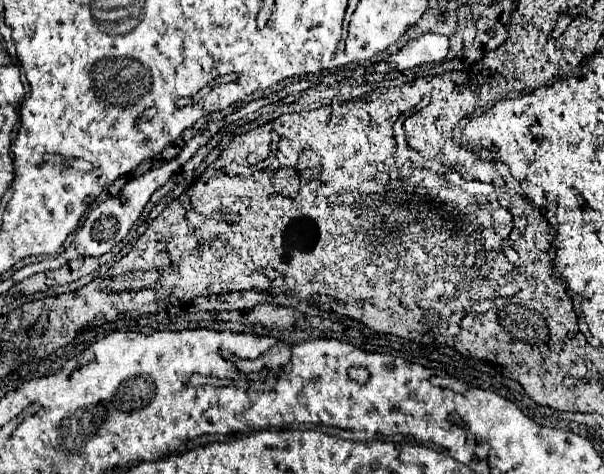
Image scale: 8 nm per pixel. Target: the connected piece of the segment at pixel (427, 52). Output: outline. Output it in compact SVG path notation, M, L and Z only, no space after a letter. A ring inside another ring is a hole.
M422 34L410 42L396 54L390 54L384 61L374 63L374 72L390 72L392 70L408 70L428 62L440 62L448 54L448 36L442 34Z

